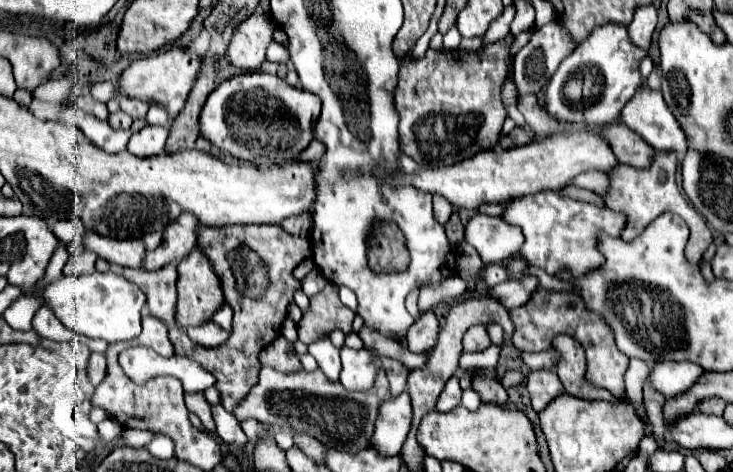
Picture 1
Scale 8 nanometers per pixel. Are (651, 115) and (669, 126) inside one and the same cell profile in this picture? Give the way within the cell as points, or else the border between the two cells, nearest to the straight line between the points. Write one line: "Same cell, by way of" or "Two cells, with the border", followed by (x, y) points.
Same cell, by way of (659, 110)

